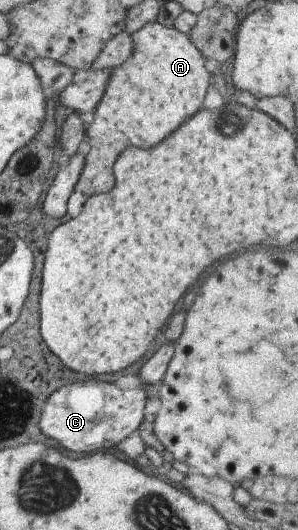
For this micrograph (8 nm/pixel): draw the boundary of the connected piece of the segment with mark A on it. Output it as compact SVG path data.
M146 23L129 37L132 45L130 56L122 64L109 70L103 96L93 110L91 123L84 130L89 148L73 188L84 196L108 192L112 188L112 162L122 152L122 148L130 144L138 148L148 148L160 142L200 108L206 89L212 85L209 81L210 74L204 69L203 54L190 42L187 35L173 26Z

